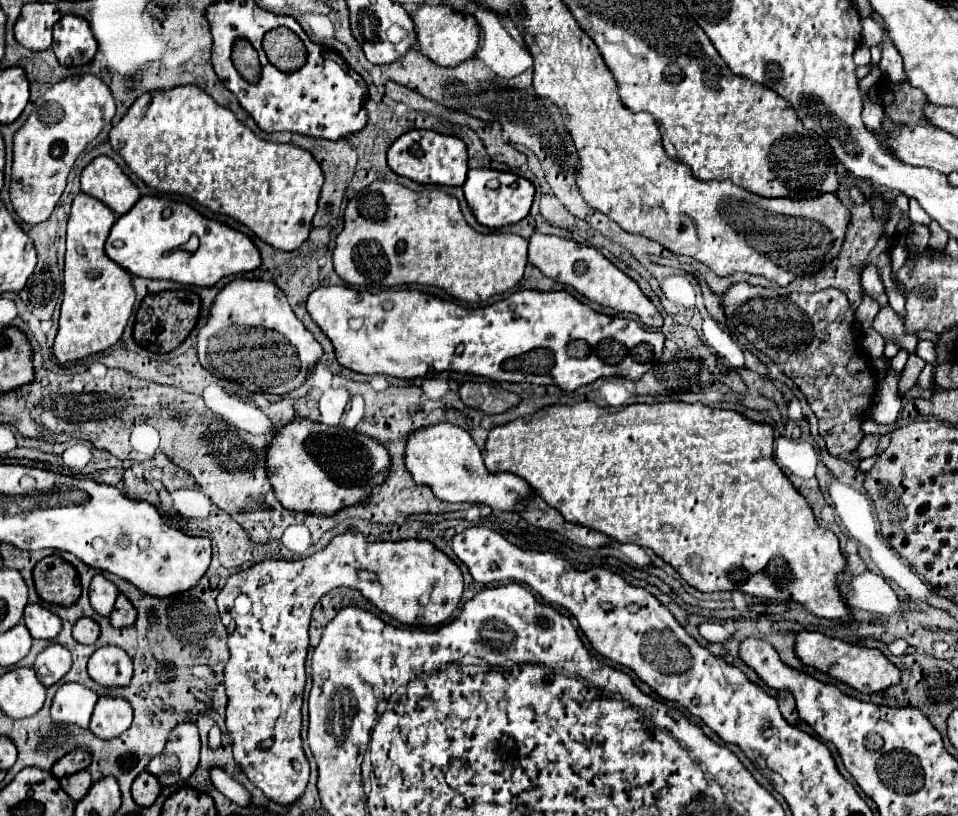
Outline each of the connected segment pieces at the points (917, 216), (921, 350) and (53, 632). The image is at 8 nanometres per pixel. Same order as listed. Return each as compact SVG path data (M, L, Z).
M909 199L909 218L912 223L921 223L927 226L931 222L930 216L920 207L915 199Z
M921 339L921 341L917 343L917 347L915 347L915 353L917 353L921 359L925 359L927 363L931 363L931 365L935 365L935 363L937 363L935 345L933 345L931 341L925 341L925 339Z
M27 605L23 621L35 639L53 639L61 631L61 619L41 605Z

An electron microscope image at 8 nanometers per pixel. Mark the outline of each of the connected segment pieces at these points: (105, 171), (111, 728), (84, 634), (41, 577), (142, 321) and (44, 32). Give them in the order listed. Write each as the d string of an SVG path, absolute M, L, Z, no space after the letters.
M107 155L95 157L81 175L81 191L109 205L117 215L127 213L139 201L139 189L123 169Z
M103 695L95 705L91 731L101 739L113 739L119 737L123 731L127 731L131 721L133 721L133 709L131 703L127 703L127 699Z
M81 617L73 625L73 637L75 637L77 643L93 645L97 641L97 637L99 637L99 625L91 617Z
M57 555L39 561L33 569L33 579L39 597L47 603L69 607L79 599L81 585L77 569Z
M177 289L177 291L163 291L163 293L153 293L147 295L135 315L135 327L133 327L133 337L135 341L149 349L149 351L159 351L159 353L169 353L173 351L195 327L197 317L201 309L201 299L195 291L189 289Z
M27 3L15 23L15 37L27 49L47 49L53 41L53 25L61 19L55 3Z

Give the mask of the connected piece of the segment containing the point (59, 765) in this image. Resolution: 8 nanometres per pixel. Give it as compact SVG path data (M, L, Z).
M75 749L71 753L67 753L63 759L59 759L51 773L61 779L65 775L71 775L71 773L77 773L81 769L87 769L87 765L91 765L91 753L87 753L87 749Z

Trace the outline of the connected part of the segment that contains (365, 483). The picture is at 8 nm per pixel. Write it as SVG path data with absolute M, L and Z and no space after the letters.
M301 419L275 431L265 463L275 497L285 509L335 515L339 509L363 501L373 487L387 479L387 471L381 467L389 467L389 453L367 435Z

